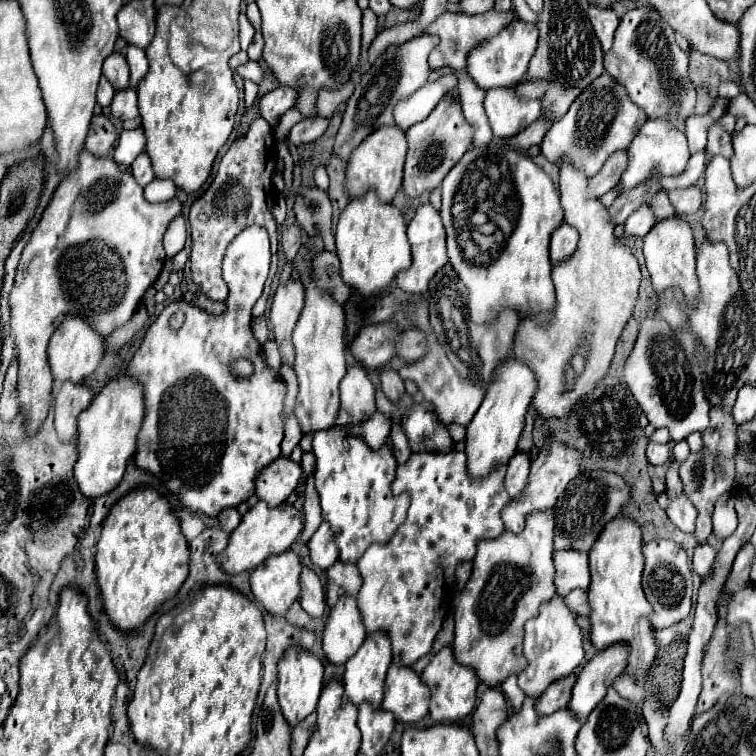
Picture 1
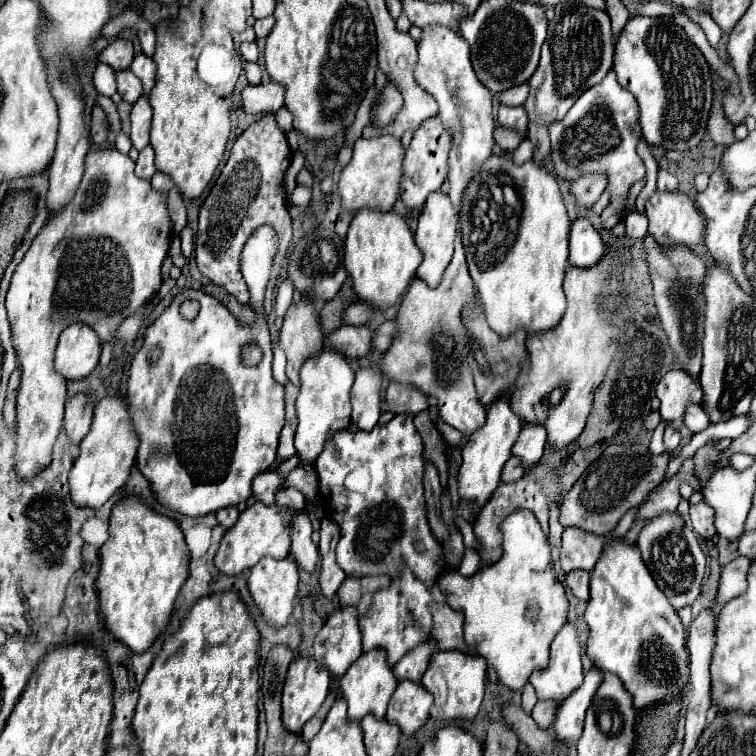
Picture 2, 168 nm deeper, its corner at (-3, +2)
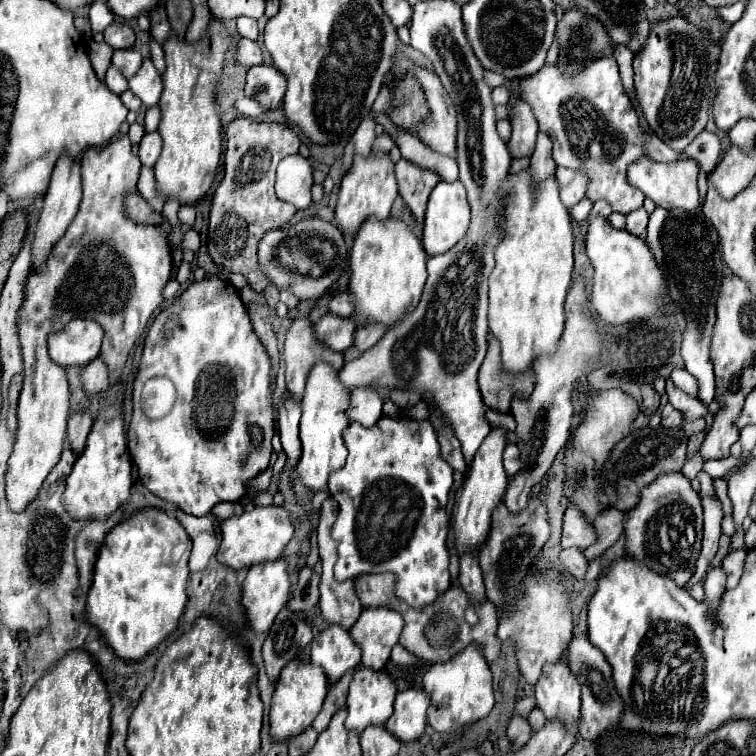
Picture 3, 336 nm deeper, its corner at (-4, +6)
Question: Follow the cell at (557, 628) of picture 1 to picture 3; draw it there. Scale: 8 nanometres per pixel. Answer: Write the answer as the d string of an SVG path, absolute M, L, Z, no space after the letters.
M568 651L562 653L562 659L544 667L544 675L534 685L534 691L538 707L548 719L560 717L566 723L574 723L580 717L580 683L572 675L566 655Z

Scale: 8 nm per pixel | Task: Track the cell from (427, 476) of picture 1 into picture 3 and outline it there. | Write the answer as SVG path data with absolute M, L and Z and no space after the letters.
M386 607L365 608L350 629L352 639L362 647L362 663L376 671L384 669L402 627L398 612Z

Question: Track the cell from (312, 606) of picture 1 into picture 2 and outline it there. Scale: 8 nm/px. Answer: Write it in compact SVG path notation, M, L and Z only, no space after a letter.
M295 511L291 519L291 551L295 561L305 569L313 571L319 559L317 545L311 541L311 519L305 511Z

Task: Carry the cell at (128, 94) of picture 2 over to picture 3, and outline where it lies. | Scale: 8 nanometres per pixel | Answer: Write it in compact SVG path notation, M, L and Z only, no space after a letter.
M124 49L124 51L114 51L112 55L112 65L126 77L132 79L132 75L136 75L136 71L140 69L142 63L142 55L138 51L132 49Z

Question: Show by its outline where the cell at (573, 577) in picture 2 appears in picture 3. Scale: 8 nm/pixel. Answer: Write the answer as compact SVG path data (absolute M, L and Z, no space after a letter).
M574 547L566 549L566 551L560 551L560 563L578 581L582 581L586 571L588 571L588 561L586 561L584 553L580 549L574 549Z

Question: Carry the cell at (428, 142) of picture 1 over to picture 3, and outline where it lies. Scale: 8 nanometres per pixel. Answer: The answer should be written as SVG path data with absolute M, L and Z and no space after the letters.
M402 159L396 163L396 179L398 179L398 191L404 203L410 207L414 217L422 221L430 191L440 181L440 175L432 169L422 169L412 161Z

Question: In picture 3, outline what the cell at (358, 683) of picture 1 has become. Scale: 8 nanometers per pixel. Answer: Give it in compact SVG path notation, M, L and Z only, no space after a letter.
M358 665L352 675L348 703L346 703L346 707L348 707L346 727L362 733L368 725L384 725L388 721L388 717L392 715L392 703L394 703L396 691L398 691L396 683L386 671L372 671L370 667Z

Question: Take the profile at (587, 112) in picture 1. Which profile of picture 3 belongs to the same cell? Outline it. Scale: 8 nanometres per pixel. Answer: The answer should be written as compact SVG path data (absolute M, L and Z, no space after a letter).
M612 57L592 61L576 75L568 75L556 65L542 67L534 77L520 83L520 93L514 97L524 99L532 107L540 131L552 139L552 159L556 165L588 173L588 199L604 199L622 215L642 207L644 193L628 183L626 171L632 163L648 157L648 151L640 143L640 119L622 91L618 65Z

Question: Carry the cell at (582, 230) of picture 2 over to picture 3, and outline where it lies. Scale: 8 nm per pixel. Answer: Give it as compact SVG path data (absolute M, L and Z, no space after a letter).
M592 217L586 233L586 255L594 265L592 305L596 313L612 325L622 325L632 319L646 319L662 313L666 299L666 287L662 271L654 263L646 241L610 227L604 217Z

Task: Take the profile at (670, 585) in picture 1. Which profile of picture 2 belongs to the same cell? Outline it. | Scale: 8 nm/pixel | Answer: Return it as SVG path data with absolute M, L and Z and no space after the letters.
M677 511L661 513L645 523L645 527L641 529L639 539L637 539L637 547L641 551L641 557L643 557L649 573L653 575L657 587L663 589L663 593L667 595L667 599L671 601L671 605L675 609L693 605L693 601L699 595L701 581L705 575L705 565L707 565L707 559L699 545L697 533L693 533L693 543L687 541L685 539L687 531L683 531L683 525L687 525L687 523Z

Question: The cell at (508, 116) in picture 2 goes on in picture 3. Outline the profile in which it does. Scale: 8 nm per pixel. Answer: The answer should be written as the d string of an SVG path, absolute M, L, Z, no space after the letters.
M522 99L512 101L510 123L512 123L512 137L510 137L508 145L512 149L512 155L514 157L532 155L534 143L536 143L536 133L538 133L538 123L536 123L534 113L528 107L528 103L524 103Z

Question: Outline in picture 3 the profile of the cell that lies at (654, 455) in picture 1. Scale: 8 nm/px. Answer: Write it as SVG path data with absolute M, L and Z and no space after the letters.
M666 405L662 409L662 427L682 427L682 413L676 411L672 405Z

